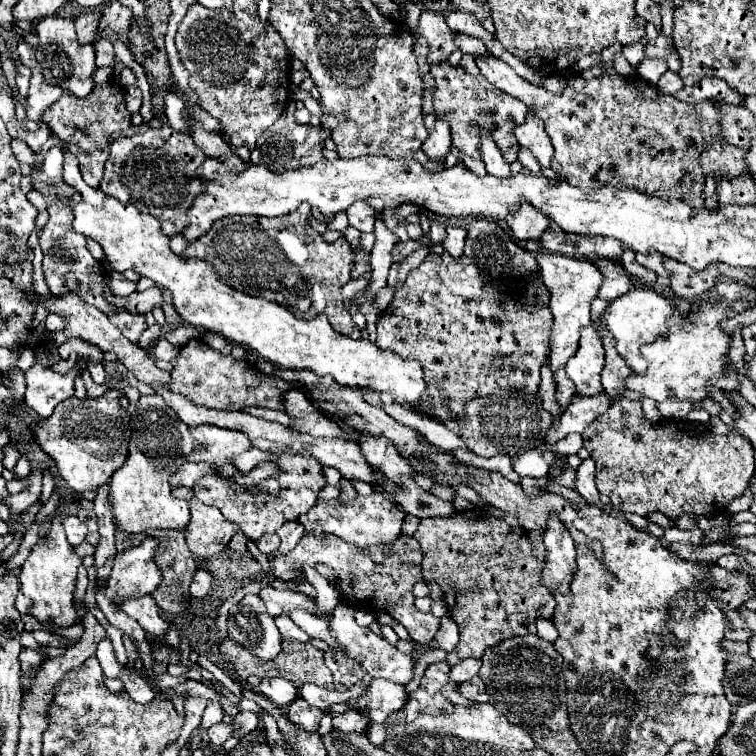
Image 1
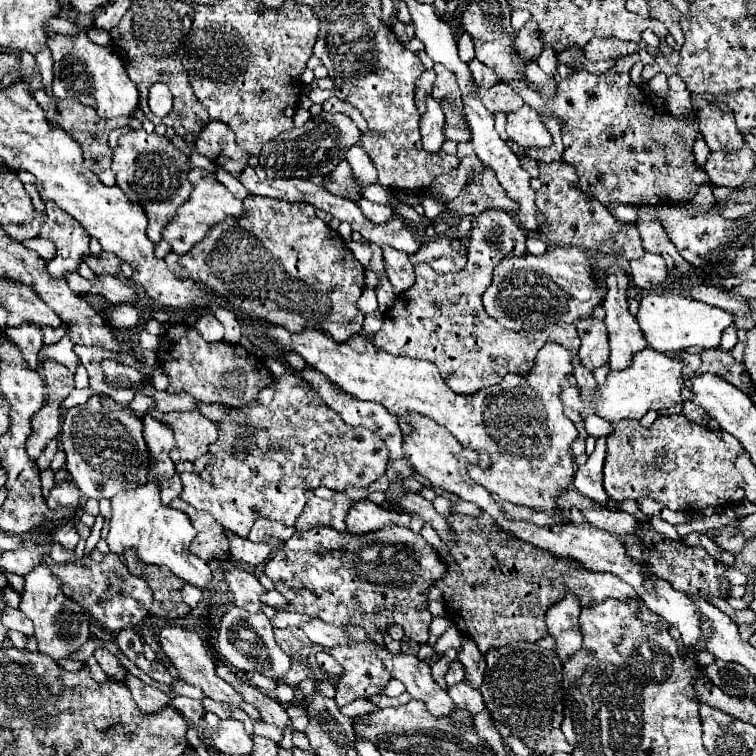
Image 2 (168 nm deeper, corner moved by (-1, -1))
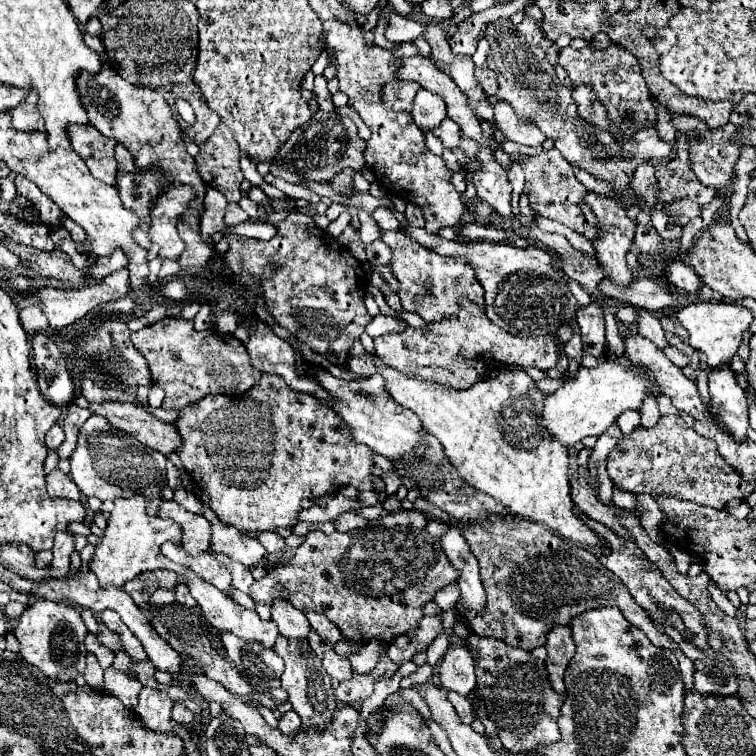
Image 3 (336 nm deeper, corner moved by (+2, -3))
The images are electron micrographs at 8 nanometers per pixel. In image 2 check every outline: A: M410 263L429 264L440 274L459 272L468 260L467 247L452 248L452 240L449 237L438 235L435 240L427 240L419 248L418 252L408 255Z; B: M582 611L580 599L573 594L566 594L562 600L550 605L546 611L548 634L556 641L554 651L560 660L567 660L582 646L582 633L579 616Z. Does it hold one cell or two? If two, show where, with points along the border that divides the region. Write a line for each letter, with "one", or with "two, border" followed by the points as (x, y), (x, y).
A: one
B: one

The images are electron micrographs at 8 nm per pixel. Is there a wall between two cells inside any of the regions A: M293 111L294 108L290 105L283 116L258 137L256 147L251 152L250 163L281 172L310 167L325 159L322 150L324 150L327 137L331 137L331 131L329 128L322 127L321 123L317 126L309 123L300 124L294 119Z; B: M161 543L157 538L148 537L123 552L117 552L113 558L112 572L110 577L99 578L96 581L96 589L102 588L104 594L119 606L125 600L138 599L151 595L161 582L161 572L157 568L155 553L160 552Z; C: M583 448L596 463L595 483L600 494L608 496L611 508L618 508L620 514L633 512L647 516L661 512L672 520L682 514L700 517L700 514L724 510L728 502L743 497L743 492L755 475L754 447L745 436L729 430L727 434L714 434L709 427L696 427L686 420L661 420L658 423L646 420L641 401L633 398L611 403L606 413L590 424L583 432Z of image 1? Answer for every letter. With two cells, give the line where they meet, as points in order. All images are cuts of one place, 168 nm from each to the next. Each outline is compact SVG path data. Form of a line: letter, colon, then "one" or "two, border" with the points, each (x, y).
A: one
B: one
C: one

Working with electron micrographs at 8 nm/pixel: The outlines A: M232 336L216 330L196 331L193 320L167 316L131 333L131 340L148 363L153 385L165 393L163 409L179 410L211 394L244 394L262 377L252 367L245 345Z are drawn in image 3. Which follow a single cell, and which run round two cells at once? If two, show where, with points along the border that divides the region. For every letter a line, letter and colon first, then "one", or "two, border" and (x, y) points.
A: one

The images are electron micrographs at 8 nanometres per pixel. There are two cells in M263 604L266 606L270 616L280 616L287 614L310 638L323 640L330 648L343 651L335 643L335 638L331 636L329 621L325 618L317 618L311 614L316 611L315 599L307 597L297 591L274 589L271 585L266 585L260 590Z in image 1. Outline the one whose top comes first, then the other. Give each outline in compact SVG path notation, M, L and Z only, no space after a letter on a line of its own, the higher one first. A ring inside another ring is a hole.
M266 585L257 596L260 596L267 612L272 617L284 615L286 611L295 609L307 612L316 611L315 599L297 591L277 590L272 588L271 585Z
M301 609L286 611L287 616L292 618L291 620L295 622L302 630L310 636L310 638L318 638L323 640L330 648L334 648L338 651L343 651L343 648L339 647L335 643L335 638L331 636L329 621L325 618L317 618L313 616L311 612L307 612Z

